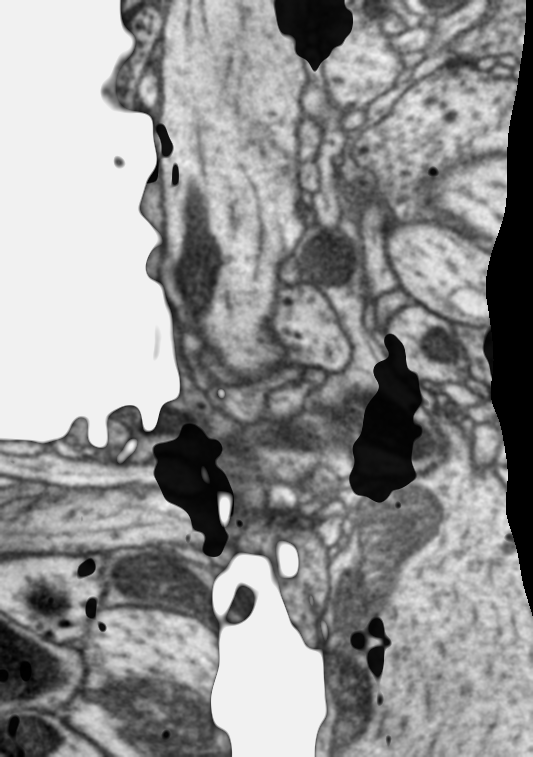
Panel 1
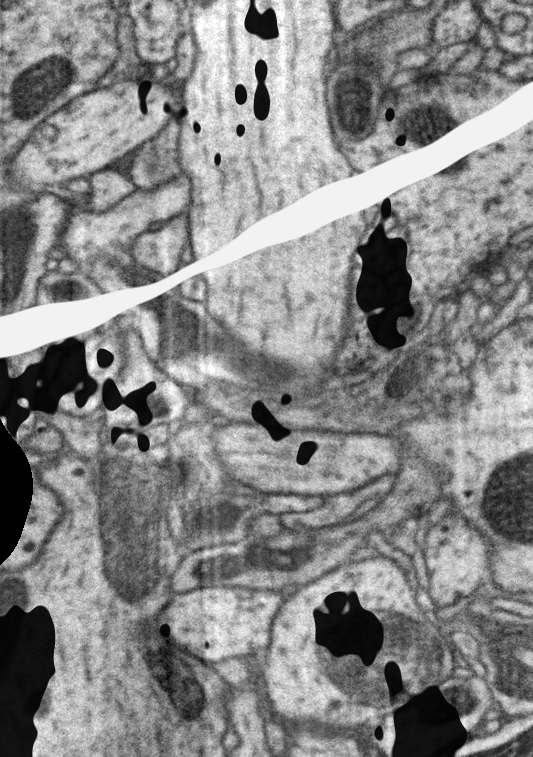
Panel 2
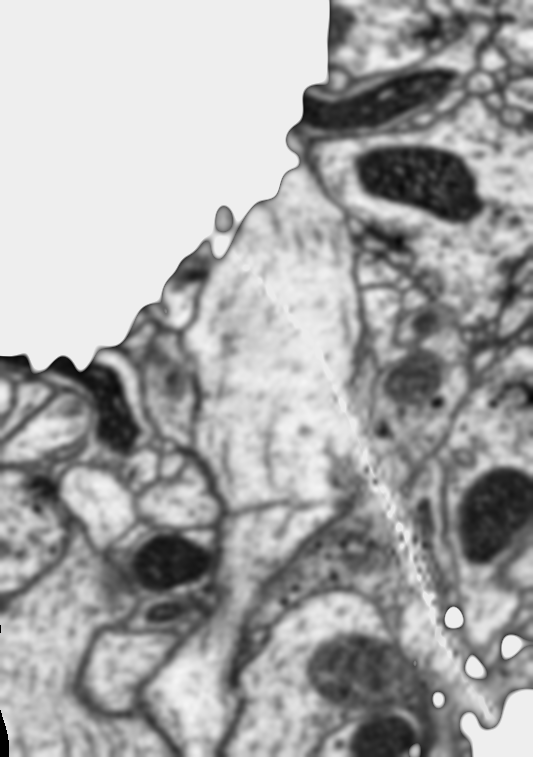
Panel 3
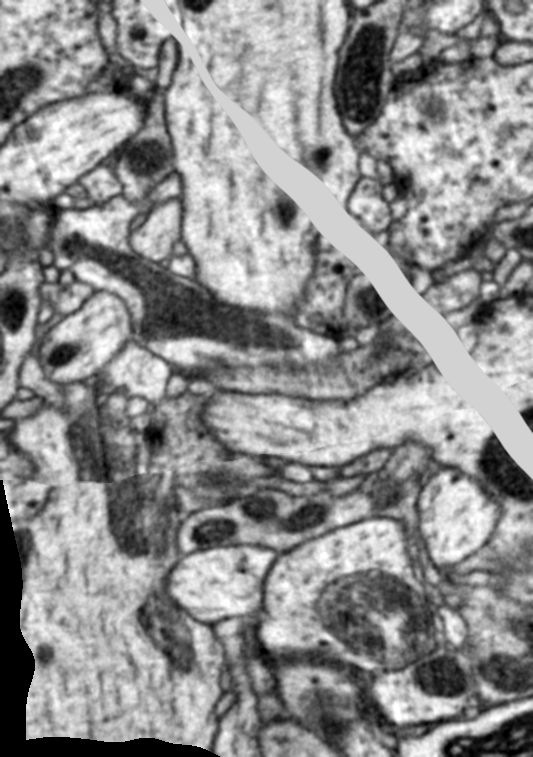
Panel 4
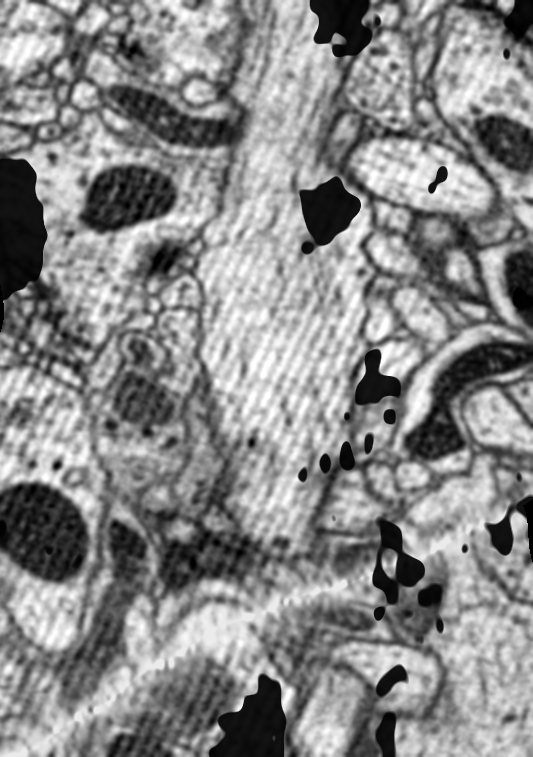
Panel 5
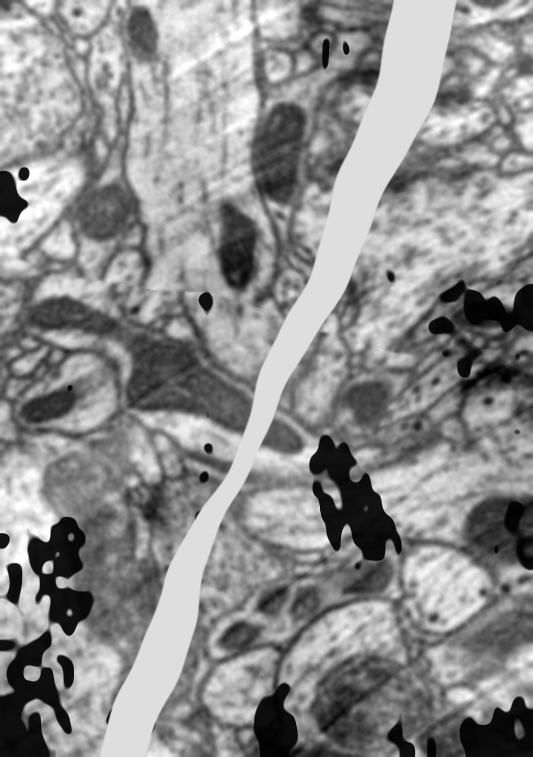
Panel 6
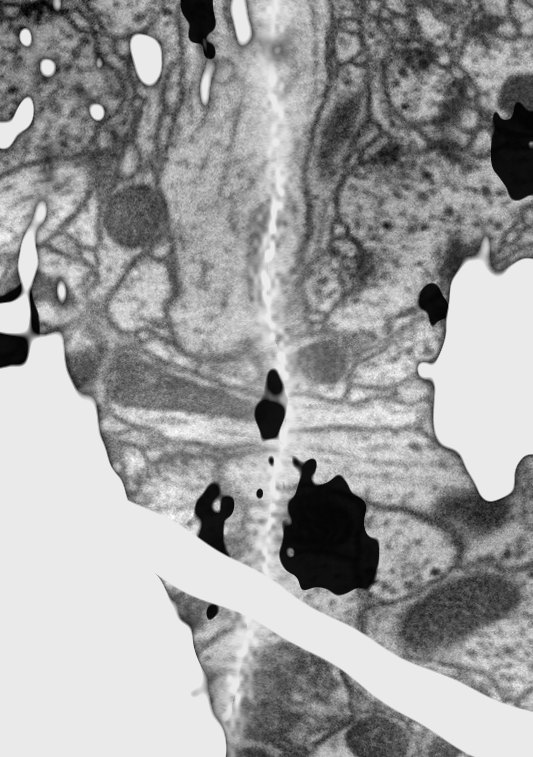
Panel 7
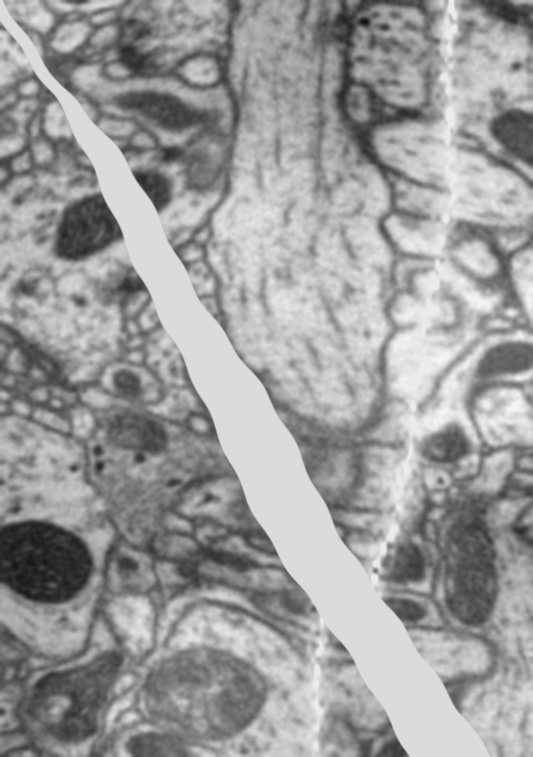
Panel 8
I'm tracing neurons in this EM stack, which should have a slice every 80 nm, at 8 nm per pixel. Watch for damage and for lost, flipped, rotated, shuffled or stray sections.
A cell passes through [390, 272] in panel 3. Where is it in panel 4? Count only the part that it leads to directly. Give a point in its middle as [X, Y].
[368, 204]

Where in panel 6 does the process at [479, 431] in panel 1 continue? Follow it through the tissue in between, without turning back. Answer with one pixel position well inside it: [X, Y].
[1, 425]

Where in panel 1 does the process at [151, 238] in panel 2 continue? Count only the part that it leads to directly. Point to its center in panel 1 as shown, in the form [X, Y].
[304, 322]

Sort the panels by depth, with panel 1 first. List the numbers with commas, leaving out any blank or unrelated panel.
1, 7, 6, 4, 2, 8, 5, 3

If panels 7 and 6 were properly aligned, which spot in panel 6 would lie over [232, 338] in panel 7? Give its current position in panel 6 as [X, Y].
[250, 329]

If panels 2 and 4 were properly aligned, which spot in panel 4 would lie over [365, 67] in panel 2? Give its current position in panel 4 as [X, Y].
[375, 49]

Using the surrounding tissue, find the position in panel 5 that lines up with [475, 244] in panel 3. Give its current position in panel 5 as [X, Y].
[81, 259]

